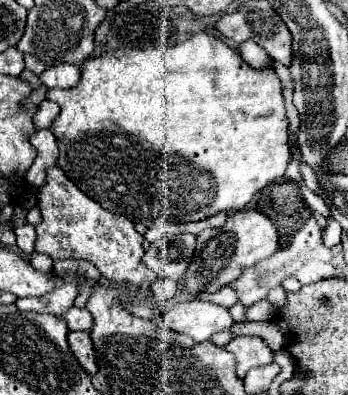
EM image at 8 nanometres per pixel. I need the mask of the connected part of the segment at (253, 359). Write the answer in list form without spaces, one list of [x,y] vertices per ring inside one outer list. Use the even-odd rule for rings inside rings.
[[[240,336],[240,338],[234,338],[224,348],[236,356],[236,360],[238,360],[236,372],[240,374],[240,378],[244,378],[250,368],[274,362],[272,350],[258,336]]]

